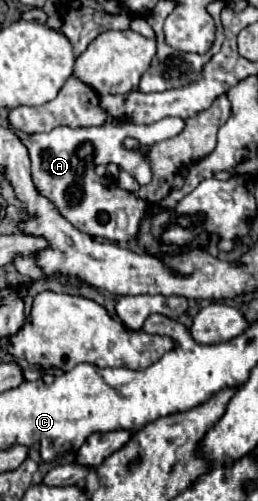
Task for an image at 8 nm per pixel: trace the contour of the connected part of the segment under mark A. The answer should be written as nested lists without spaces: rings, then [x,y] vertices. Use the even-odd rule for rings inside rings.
[[[163,118],[149,126],[135,126],[127,120],[107,120],[95,128],[69,128],[57,126],[47,134],[31,134],[21,142],[29,150],[31,174],[37,190],[47,196],[57,210],[81,232],[103,238],[111,242],[127,242],[137,236],[141,218],[145,216],[147,202],[131,192],[125,192],[111,178],[101,178],[93,170],[97,164],[117,164],[127,170],[139,184],[151,182],[151,166],[145,154],[149,146],[177,136],[185,128],[181,118]],[[125,138],[139,140],[137,150],[127,150],[123,146]]]

